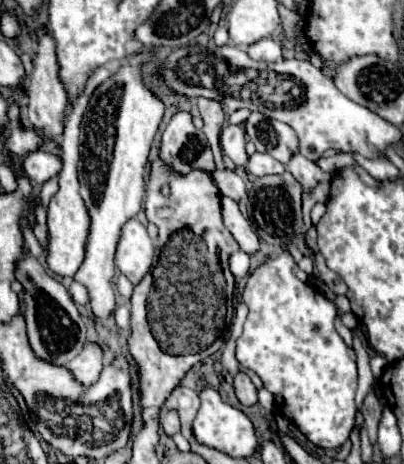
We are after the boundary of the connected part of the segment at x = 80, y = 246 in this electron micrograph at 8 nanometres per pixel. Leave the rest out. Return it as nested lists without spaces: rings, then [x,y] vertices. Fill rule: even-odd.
[[[99,67],[87,81],[85,91],[81,97],[73,103],[73,111],[65,123],[65,131],[61,137],[61,149],[63,149],[63,169],[59,173],[59,191],[49,203],[47,211],[47,225],[49,225],[49,247],[47,247],[47,263],[53,273],[61,277],[73,277],[75,271],[79,269],[79,263],[83,263],[85,255],[85,245],[87,245],[87,231],[91,227],[91,217],[87,215],[87,207],[79,195],[79,181],[77,181],[77,161],[79,161],[79,123],[83,109],[87,107],[87,99],[93,93],[97,85],[101,85],[109,77],[107,67]]]

